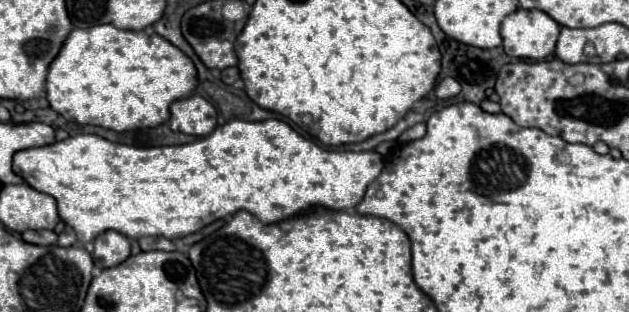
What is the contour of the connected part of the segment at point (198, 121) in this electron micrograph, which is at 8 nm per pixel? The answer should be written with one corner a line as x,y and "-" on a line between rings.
200,95
178,99
170,105
170,129
186,135
208,135
216,127
216,109

